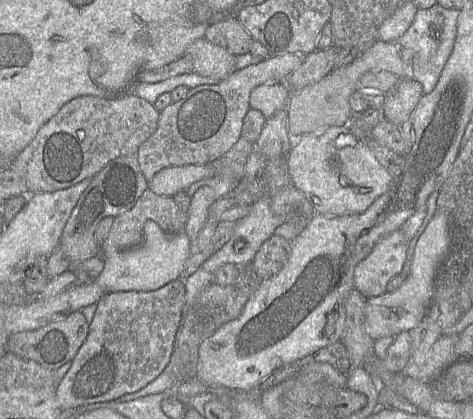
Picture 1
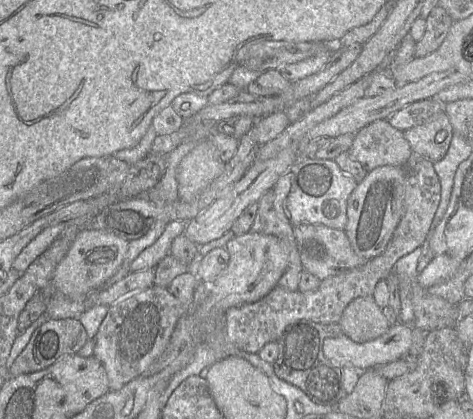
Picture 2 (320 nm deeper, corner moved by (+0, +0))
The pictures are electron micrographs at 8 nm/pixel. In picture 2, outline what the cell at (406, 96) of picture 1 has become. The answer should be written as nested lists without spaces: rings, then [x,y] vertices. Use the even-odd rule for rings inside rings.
[[[442,111],[422,125],[403,132],[415,156],[435,163],[446,155],[451,143],[453,128],[449,117]]]

